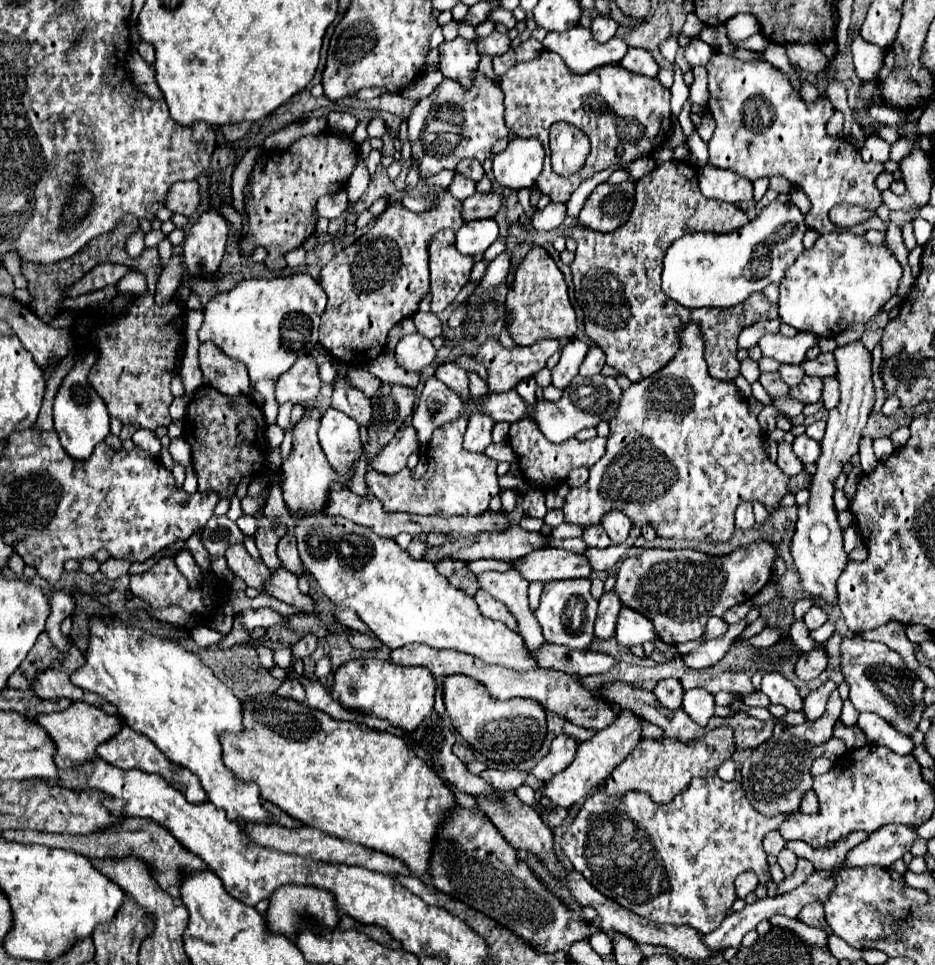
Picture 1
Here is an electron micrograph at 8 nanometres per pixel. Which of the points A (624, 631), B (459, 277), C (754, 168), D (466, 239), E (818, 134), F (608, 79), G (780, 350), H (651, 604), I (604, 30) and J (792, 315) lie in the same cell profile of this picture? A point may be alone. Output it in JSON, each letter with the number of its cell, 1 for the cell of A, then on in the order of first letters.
{"A":1,"B":2,"C":3,"D":4,"E":3,"F":5,"G":6,"H":7,"I":8,"J":9}

